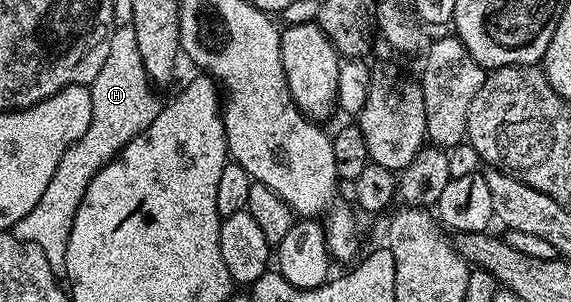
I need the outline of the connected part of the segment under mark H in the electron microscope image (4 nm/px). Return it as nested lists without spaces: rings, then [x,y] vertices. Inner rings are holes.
[[[120,25],[112,32],[112,40],[110,41],[110,53],[106,57],[106,62],[102,64],[102,70],[99,71],[98,77],[94,77],[94,81],[90,85],[92,93],[92,120],[90,121],[90,129],[86,129],[86,133],[82,133],[82,137],[78,141],[74,141],[74,145],[70,145],[70,149],[66,149],[66,153],[62,153],[62,161],[58,161],[58,169],[54,169],[54,177],[50,177],[50,185],[46,185],[46,193],[42,193],[42,201],[38,201],[38,205],[34,205],[34,209],[30,209],[30,213],[26,213],[26,217],[22,217],[22,221],[18,225],[18,236],[24,242],[33,242],[38,245],[38,249],[42,249],[42,253],[46,253],[46,261],[50,261],[50,269],[57,276],[63,276],[66,269],[66,245],[70,237],[70,229],[74,225],[74,213],[78,213],[78,205],[82,201],[82,197],[86,193],[86,185],[90,185],[92,178],[104,168],[117,153],[122,150],[130,141],[134,141],[134,137],[138,137],[138,133],[145,131],[154,121],[154,117],[158,117],[162,103],[156,100],[153,84],[148,78],[146,69],[142,65],[142,53],[138,53],[138,37],[134,33],[131,25]]]

